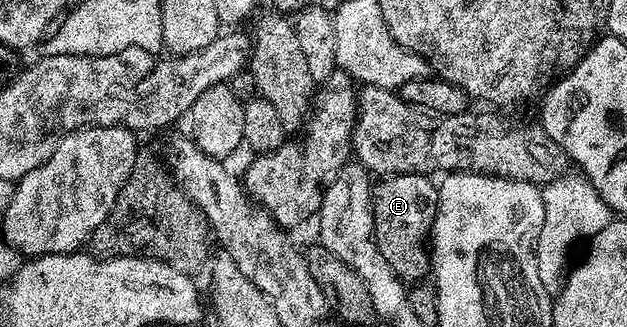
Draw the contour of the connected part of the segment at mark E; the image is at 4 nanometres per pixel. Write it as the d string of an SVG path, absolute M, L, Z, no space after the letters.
M408 172L402 176L386 176L378 179L372 185L371 195L373 198L373 230L379 250L383 250L383 258L391 262L391 270L406 285L413 286L424 281L431 272L431 252L427 245L431 240L433 231L433 219L437 213L437 189L436 183L432 184L430 177L425 174Z

